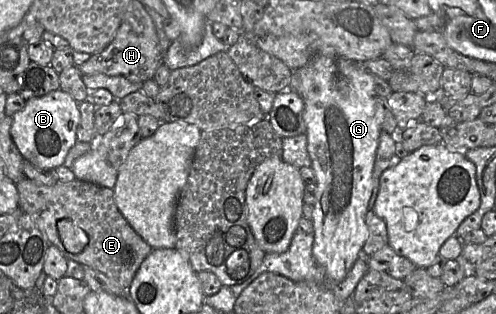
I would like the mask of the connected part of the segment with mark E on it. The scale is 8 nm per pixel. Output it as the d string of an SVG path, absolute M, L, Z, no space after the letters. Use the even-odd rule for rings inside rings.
M23 178L16 183L19 208L30 215L37 228L68 259L87 265L115 280L128 291L135 274L153 248L139 236L119 211L114 189L75 179L72 182L57 182L52 186ZM70 219L88 235L88 245L79 253L69 252L59 237L57 222Z

